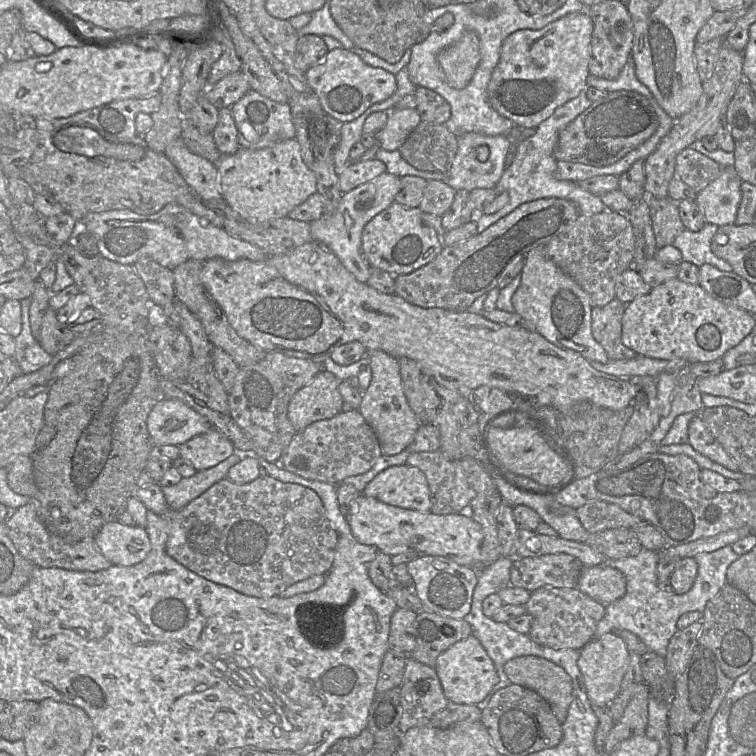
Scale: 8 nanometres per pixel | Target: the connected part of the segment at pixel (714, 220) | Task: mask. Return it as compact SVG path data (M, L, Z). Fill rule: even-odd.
M733 166L723 167L719 177L697 193L695 201L706 223L718 227L735 224L742 198L741 184Z

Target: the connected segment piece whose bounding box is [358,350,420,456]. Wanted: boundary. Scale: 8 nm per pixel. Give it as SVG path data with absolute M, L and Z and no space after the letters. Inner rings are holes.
M367 350L366 357L369 359L372 377L369 387L362 392L362 401L358 410L374 430L382 455L396 455L412 442L420 423L404 394L397 358L382 350Z

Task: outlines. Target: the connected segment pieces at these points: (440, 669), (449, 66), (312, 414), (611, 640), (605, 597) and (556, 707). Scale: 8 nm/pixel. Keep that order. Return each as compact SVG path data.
M472 634L443 651L437 657L434 669L445 696L456 704L473 705L481 702L499 682L492 659Z
M473 31L465 32L458 41L444 48L438 54L437 59L448 85L455 89L464 88L472 79L480 62L480 40L477 33Z
M321 369L291 397L287 416L297 432L313 422L330 419L342 411L339 382L334 374Z
M608 632L589 641L580 649L578 666L583 676L587 696L593 707L609 707L618 695L629 666L630 651L616 634Z
M583 566L577 588L606 606L625 595L626 578L620 570L610 566Z
M534 655L519 656L504 664L504 672L513 683L534 690L551 706L562 725L572 702L572 680L552 661Z

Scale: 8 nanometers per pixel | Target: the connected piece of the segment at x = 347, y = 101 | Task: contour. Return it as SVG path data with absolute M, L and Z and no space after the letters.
M343 47L328 51L323 60L305 72L305 76L322 108L341 123L358 118L371 105L388 99L397 88L394 74L368 65L352 50Z

